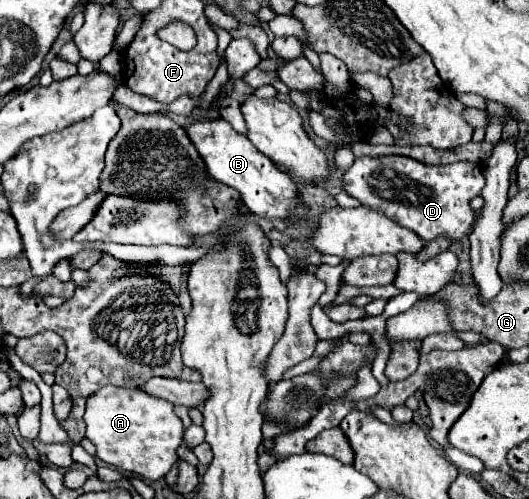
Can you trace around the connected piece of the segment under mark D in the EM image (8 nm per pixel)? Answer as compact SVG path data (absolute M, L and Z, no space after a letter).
M389 155L389 157L359 157L353 161L353 165L343 173L343 191L351 197L355 197L361 205L381 211L395 223L411 229L417 233L425 243L437 239L437 237L447 237L451 243L461 241L471 233L473 221L475 221L475 211L471 209L471 199L481 193L485 187L485 177L483 177L483 167L479 163L471 161L459 161L459 163L449 163L449 165L425 165L421 161L415 161L411 157L401 157L401 155Z

